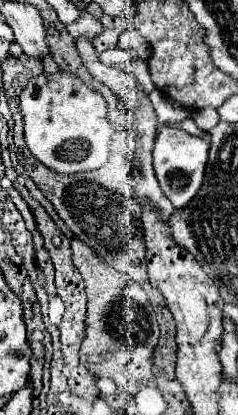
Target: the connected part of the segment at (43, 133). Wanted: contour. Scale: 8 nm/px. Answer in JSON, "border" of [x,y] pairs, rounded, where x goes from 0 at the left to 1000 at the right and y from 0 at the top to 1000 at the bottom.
{"border":[[[282,171],[155,181],[97,210],[80,263],[105,296],[105,345],[189,402],[290,422],[391,412],[450,393],[475,325],[450,292],[450,248],[324,181]]]}

